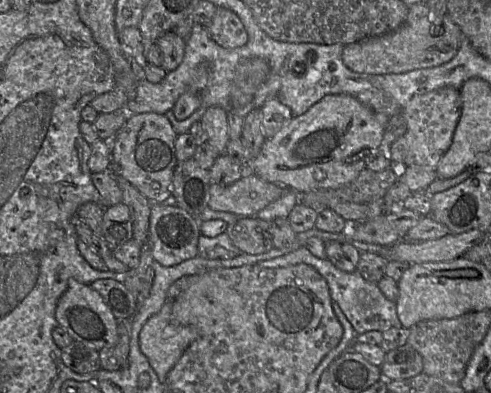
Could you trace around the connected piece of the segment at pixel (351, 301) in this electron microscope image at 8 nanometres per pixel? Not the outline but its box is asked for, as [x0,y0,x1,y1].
[254,247,402,335]

